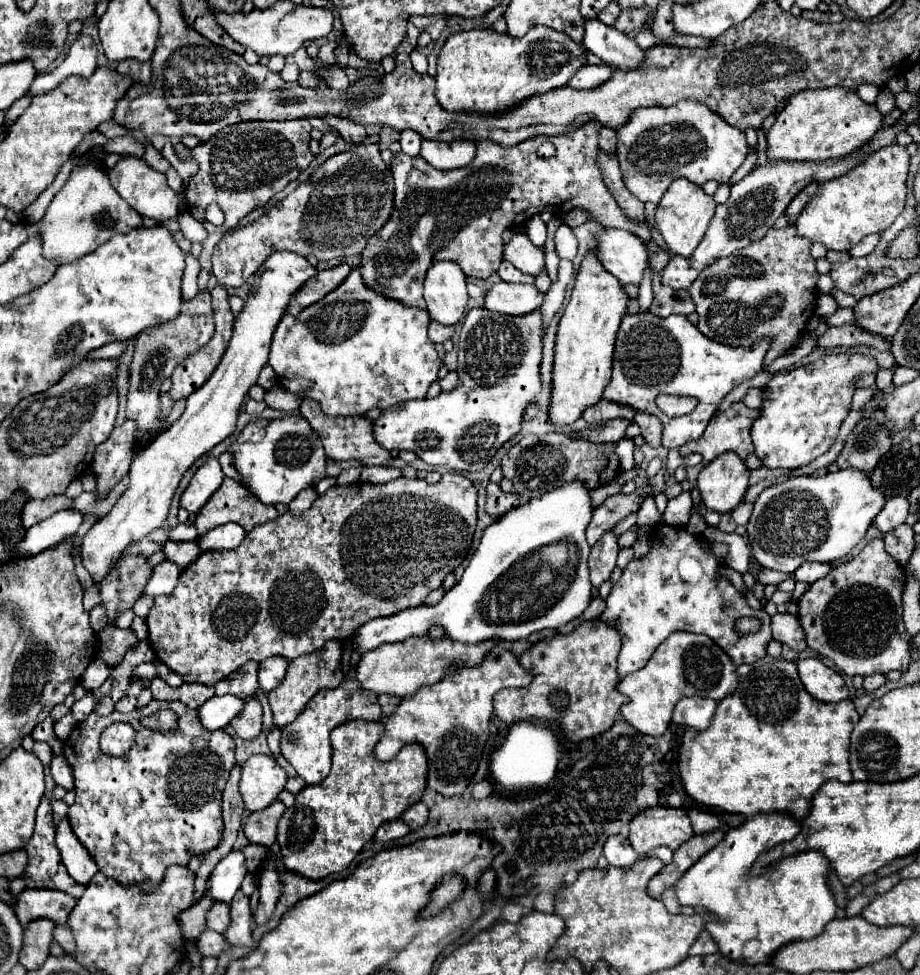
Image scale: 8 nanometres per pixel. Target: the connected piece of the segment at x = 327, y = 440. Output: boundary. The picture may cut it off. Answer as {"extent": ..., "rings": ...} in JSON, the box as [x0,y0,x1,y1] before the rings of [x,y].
{"extent":[301,399,395,467],"rings":[[[303,399],[301,403],[301,415],[311,423],[311,427],[319,433],[325,453],[331,461],[335,463],[351,463],[357,461],[359,465],[367,465],[367,467],[393,467],[395,459],[391,457],[391,453],[387,449],[381,449],[381,445],[377,445],[375,437],[373,437],[373,421],[369,421],[363,415],[357,417],[327,417],[325,413],[321,413],[321,405],[317,405],[317,401],[313,399]]]}

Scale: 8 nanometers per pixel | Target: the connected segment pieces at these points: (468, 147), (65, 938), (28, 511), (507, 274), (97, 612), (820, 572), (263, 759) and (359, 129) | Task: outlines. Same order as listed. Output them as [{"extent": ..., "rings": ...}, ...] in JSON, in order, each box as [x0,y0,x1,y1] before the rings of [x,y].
[{"extent":[421,141,475,169],"rings":[[[423,141],[421,157],[435,169],[461,169],[473,161],[475,141]]]},{"extent":[55,925,75,955],"rings":[[[57,925],[55,927],[55,941],[65,949],[65,953],[69,953],[69,955],[75,953],[75,941],[73,941],[71,929],[67,925]]]},{"extent":[21,495,73,529],"rings":[[[57,495],[57,497],[45,497],[45,499],[31,499],[23,505],[21,511],[21,521],[25,525],[25,529],[29,529],[31,525],[51,517],[53,513],[61,511],[61,509],[69,509],[73,505],[73,499],[69,499],[67,495]]]},{"extent":[499,261,535,284],"rings":[[[503,261],[501,263],[501,267],[499,267],[499,277],[503,279],[503,281],[507,281],[507,283],[527,283],[527,284],[534,284],[535,277],[524,274],[523,272],[519,271],[517,267],[513,267],[513,265],[509,265],[507,261]]]},{"extent":[89,605,107,633],"rings":[[[103,605],[93,607],[91,613],[89,613],[89,617],[91,617],[91,629],[95,633],[99,633],[99,629],[103,629],[107,625],[107,615],[105,615],[105,607]]]},{"extent":[793,563,829,583],"rings":[[[805,563],[801,565],[793,575],[795,575],[795,581],[805,581],[805,583],[813,583],[821,577],[825,577],[829,573],[829,565],[827,563]]]},{"extent":[239,755,287,811],"rings":[[[251,755],[241,767],[239,793],[247,811],[261,811],[271,805],[285,787],[287,773],[267,755]]]},{"extent":[327,117,367,145],"rings":[[[329,117],[327,121],[329,121],[331,127],[337,129],[337,133],[339,133],[349,145],[359,145],[359,143],[363,143],[363,139],[367,137],[365,127],[363,127],[361,123],[343,121],[343,119],[337,119],[337,117]]]}]

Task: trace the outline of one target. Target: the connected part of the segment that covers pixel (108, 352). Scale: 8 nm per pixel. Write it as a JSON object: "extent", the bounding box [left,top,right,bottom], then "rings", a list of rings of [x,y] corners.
{"extent":[85,343,125,359],"rings":[[[109,343],[103,345],[101,349],[93,349],[93,353],[89,353],[85,359],[117,359],[121,355],[121,351],[125,349],[125,343]]]}

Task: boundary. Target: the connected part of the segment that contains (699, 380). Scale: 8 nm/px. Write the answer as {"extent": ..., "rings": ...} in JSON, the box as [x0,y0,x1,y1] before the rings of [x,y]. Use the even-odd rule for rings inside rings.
{"extent":[603,311,767,449],"rings":[[[649,311],[625,315],[615,341],[613,375],[603,391],[603,399],[659,417],[663,423],[665,447],[675,449],[685,443],[697,441],[703,435],[723,397],[735,385],[751,379],[761,371],[767,349],[767,339],[757,341],[751,347],[725,347],[709,341],[693,323],[687,321],[685,315],[655,317]],[[661,393],[693,395],[699,399],[699,407],[689,415],[669,419],[655,405],[655,397]]]}

